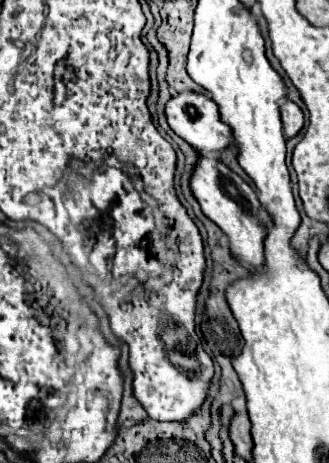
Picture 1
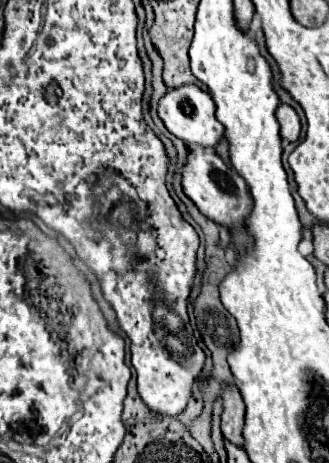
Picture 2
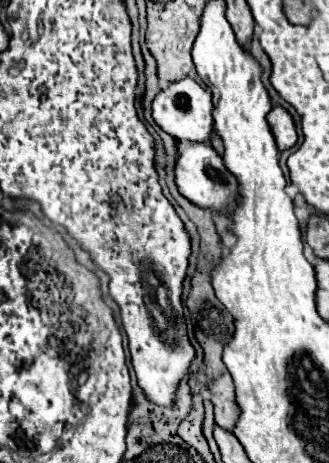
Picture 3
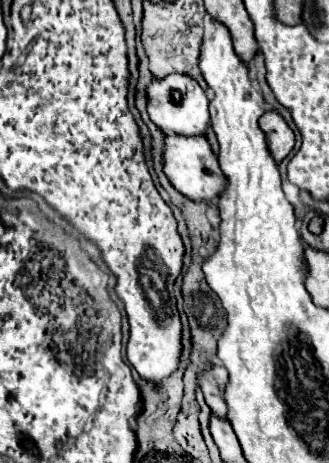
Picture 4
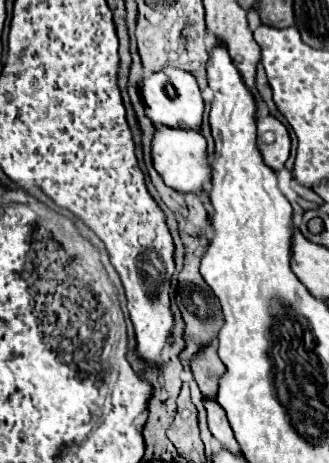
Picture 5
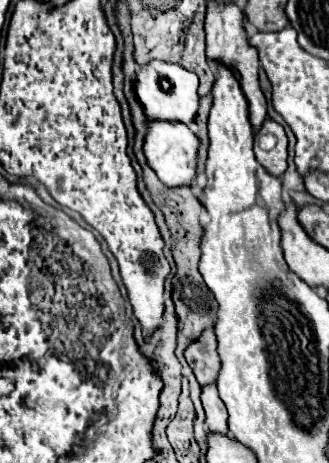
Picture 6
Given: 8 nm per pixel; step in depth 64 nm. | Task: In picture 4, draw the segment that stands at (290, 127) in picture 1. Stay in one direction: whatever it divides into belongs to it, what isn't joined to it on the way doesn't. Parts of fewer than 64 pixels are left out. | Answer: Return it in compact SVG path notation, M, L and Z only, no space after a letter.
M266 112L260 116L260 130L266 134L268 150L272 152L272 158L276 164L280 164L290 150L294 148L294 134L290 126L284 122L284 118L278 112Z

